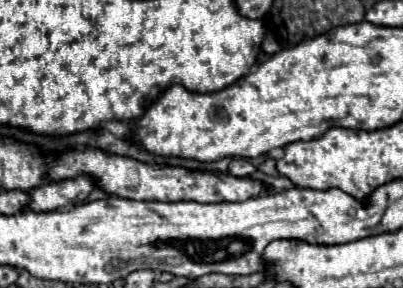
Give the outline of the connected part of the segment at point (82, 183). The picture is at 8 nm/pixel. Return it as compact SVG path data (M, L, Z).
M79 176L73 180L63 182L51 182L43 184L29 194L29 206L31 212L55 212L65 206L77 206L81 204L89 192L95 188L93 180L89 176Z

